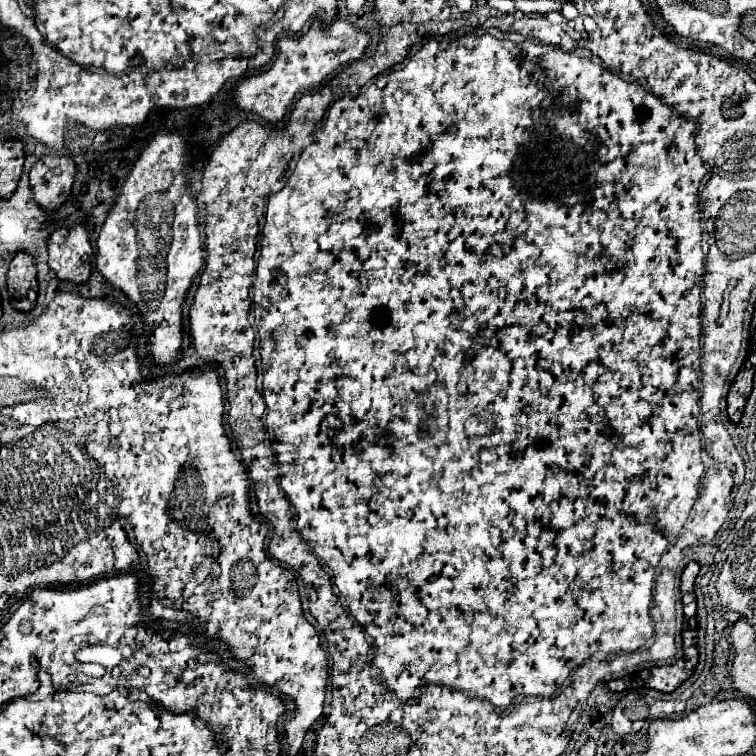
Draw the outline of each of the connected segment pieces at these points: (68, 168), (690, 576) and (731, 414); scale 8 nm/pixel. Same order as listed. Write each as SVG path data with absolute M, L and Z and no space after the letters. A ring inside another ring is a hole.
M42 156L30 172L34 200L46 210L58 210L70 194L74 174L72 156Z
M688 562L686 568L684 568L684 572L682 572L680 586L694 586L694 580L696 580L696 576L698 576L698 570L700 570L698 562Z
M740 372L740 374L736 376L736 380L732 382L730 390L728 390L728 418L730 418L734 424L740 422L740 416L742 416L746 398L750 396L750 390L752 390L752 378L750 378L750 376L744 376L744 374Z

